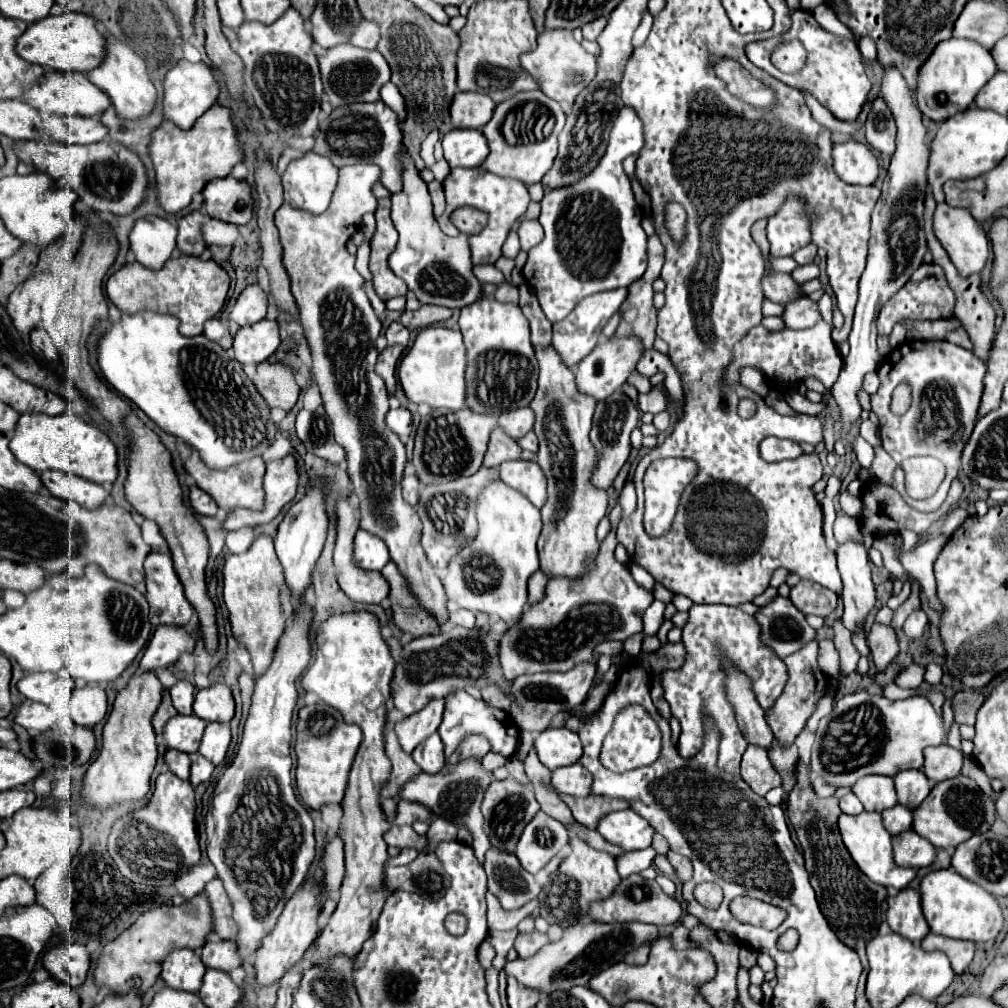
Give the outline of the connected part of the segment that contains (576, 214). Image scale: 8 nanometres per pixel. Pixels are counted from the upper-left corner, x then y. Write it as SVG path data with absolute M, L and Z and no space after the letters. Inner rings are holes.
M624 107L614 121L614 127L610 131L610 145L604 157L598 161L596 169L592 169L574 185L556 187L544 195L540 223L546 231L546 237L542 243L530 249L528 261L522 273L524 277L528 277L528 283L536 291L536 297L540 301L544 315L552 323L562 321L584 297L600 293L600 291L628 287L636 279L640 279L642 273L646 271L646 233L640 225L642 213L634 201L630 181L622 169L624 157L638 153L642 145L644 145L644 127L640 125L640 119L636 117L634 109Z

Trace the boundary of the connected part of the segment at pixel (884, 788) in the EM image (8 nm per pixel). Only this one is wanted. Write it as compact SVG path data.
M884 775L862 777L852 787L852 791L862 801L866 811L882 813L884 809L890 809L892 805L898 803L896 789L894 789L894 779L892 777L884 777Z

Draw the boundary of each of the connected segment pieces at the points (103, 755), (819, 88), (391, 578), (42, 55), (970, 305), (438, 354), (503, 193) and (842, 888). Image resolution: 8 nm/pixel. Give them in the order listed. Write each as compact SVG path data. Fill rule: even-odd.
M134 673L128 685L118 691L102 735L102 751L84 777L82 797L90 805L110 807L120 801L142 799L150 789L150 775L156 765L156 735L152 715L164 695L164 685L156 673Z
M792 11L792 29L781 36L766 39L766 41L758 41L758 43L750 43L746 47L746 55L748 59L758 65L760 69L768 71L772 77L802 89L806 87L826 109L830 109L840 121L856 121L866 99L870 93L870 81L864 73L864 65L862 65L862 55L858 51L858 43L854 39L846 39L846 37L838 37L828 33L826 29L822 29L816 19L812 17L810 11ZM784 38L798 39L804 49L806 49L806 65L802 71L798 73L782 73L778 71L771 62L771 55L775 48Z
M392 561L386 563L386 567L382 569L382 575L390 583L388 601L390 601L392 617L398 629L404 633L412 633L414 637L436 633L438 625L434 617L424 613L418 601L412 599L412 593L408 593L408 585L404 585L404 577L400 577L400 571L396 569Z
M66 11L62 15L48 15L24 31L18 39L18 55L30 63L38 63L42 67L50 67L55 71L68 73L88 73L96 69L106 57L106 35L96 29L96 21L90 15Z
M928 191L928 197L926 197L926 235L928 235L928 247L930 247L930 253L932 253L932 257L934 257L934 263L938 263L942 269L944 269L944 273L946 273L946 279L948 279L948 283L952 285L952 291L954 291L954 295L956 295L956 309L954 309L954 317L962 323L962 327L966 329L966 333L970 335L970 341L972 341L972 345L974 345L974 349L972 349L972 353L978 357L978 359L982 359L984 363L988 361L988 355L990 355L990 351L992 351L992 343L994 343L994 337L996 337L996 327L994 327L994 317L996 317L996 313L994 313L994 309L992 309L992 305L990 305L990 301L982 295L982 291L980 291L980 275L972 275L972 277L960 277L958 273L956 273L956 267L952 265L952 261L950 261L950 257L944 253L944 249L942 249L942 245L936 241L936 237L934 237L934 233L932 233L932 213L934 213L934 209L936 209L936 201L934 201L934 197L932 197L932 191Z
M426 327L418 333L418 337L414 339L414 345L408 349L404 359L400 361L398 379L400 379L400 385L406 393L406 397L412 403L426 403L434 409L458 411L466 405L466 401L464 401L464 397L466 397L464 369L466 369L466 349L464 349L464 343L462 343L462 333L452 331L452 329L444 329L444 327Z
M476 167L476 169L452 169L450 175L442 181L444 185L444 193L446 193L446 213L438 219L438 225L440 229L450 235L450 237L456 237L456 227L454 223L450 221L450 215L452 211L460 209L460 207L476 207L484 213L488 213L488 225L476 233L476 235L470 235L468 237L468 245L470 245L470 251L472 251L472 259L474 259L474 265L480 265L480 263L496 263L496 259L502 255L502 243L506 241L506 235L512 227L512 223L524 215L528 203L530 203L530 195L528 195L528 189L524 187L522 181L512 181L512 179L504 179L504 177L496 177L488 171L484 171L482 167Z
M798 763L796 767L796 787L790 791L788 797L788 819L792 827L796 829L798 841L804 851L806 869L810 873L810 885L816 891L818 905L822 909L822 915L826 917L828 925L836 933L836 937L852 947L860 959L864 961L866 969L866 945L872 937L878 935L878 927L882 923L882 901L886 899L886 889L882 885L872 883L852 861L850 853L846 851L842 837L838 833L836 821L842 813L838 807L838 799L826 797L820 799L814 795L810 781L806 777L806 765Z

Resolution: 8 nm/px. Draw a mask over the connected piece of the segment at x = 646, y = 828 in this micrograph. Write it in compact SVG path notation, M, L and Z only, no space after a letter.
M624 809L604 815L598 821L596 831L612 845L618 845L624 851L646 849L652 845L654 829L644 821L636 811Z

